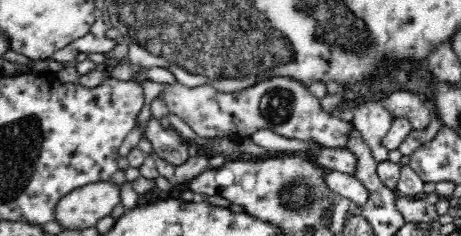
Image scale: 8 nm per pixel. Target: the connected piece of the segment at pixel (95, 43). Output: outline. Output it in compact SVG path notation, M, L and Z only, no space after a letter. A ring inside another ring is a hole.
M100 16L83 38L79 38L65 46L65 48L58 50L51 58L59 63L67 63L86 57L88 54L95 54L96 52L111 56L116 40L105 37L106 30L106 22Z

